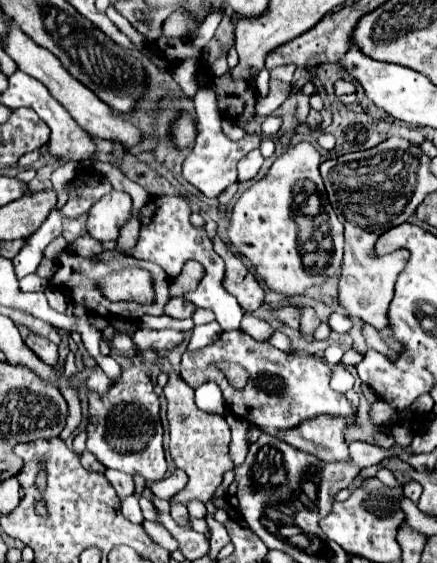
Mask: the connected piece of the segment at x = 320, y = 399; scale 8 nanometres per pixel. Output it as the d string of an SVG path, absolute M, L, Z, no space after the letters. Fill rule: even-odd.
M242 331L222 333L222 339L218 343L192 355L184 353L180 363L180 375L192 389L208 381L218 383L234 415L240 415L250 423L260 423L260 427L268 427L268 431L294 427L294 423L300 423L320 413L334 413L334 415L348 415L348 417L352 417L354 413L346 397L342 393L332 391L330 387L332 371L324 361L316 359L314 355L300 357L294 353L284 353L268 343L254 341L250 335ZM218 361L234 361L242 365L248 373L246 387L244 389L232 387L226 375L220 371Z

